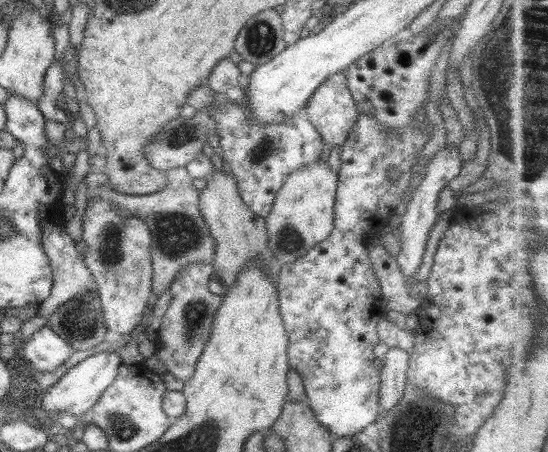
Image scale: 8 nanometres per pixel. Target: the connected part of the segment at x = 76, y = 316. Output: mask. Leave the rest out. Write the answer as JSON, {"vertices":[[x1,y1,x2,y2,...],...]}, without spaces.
{"vertices":[[92,296,63,303,50,314,47,325,75,351,95,349,109,331,99,297]]}

